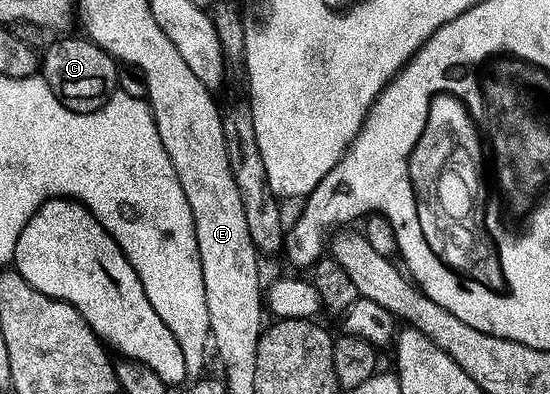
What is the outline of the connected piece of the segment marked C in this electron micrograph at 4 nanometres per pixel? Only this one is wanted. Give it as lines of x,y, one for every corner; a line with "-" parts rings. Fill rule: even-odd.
68,40
65,44
52,44
44,52
42,75
50,90
73,112
90,112
101,108
117,91
117,61
98,45
84,40

